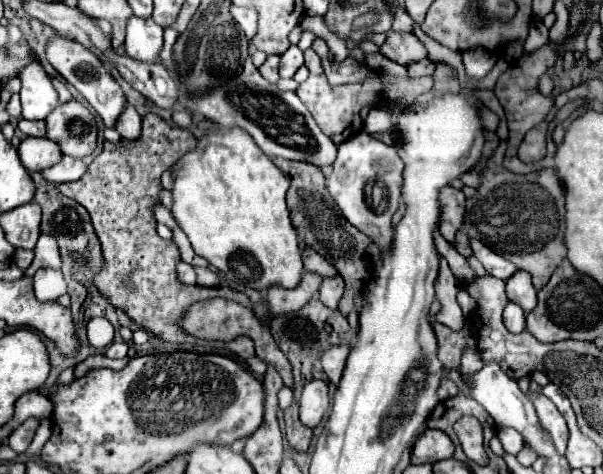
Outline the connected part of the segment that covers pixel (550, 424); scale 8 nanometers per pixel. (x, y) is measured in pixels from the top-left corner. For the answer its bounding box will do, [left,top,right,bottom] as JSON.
[534,396,568,456]

